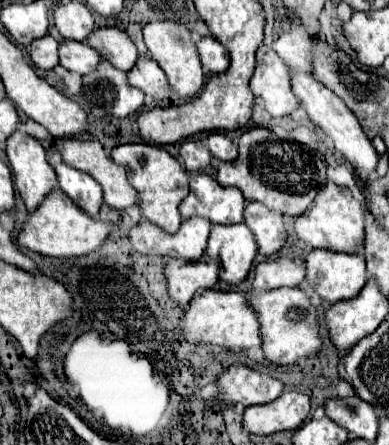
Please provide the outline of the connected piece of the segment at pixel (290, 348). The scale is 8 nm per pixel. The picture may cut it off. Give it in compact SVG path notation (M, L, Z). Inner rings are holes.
M300 288L270 290L264 294L252 294L250 306L258 312L262 326L262 348L264 358L280 366L290 366L300 358L318 354L322 350L322 340L318 332L318 310L310 304L310 298Z

